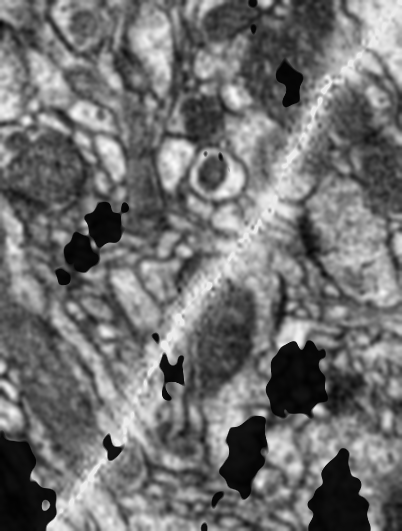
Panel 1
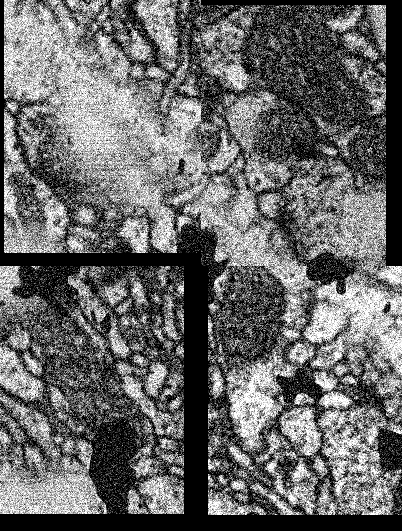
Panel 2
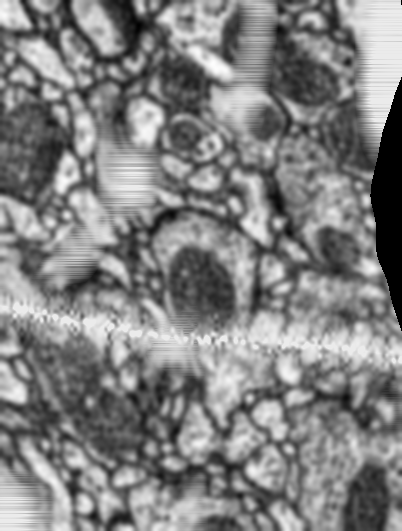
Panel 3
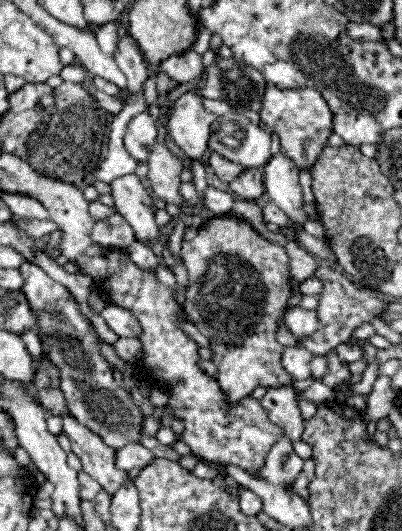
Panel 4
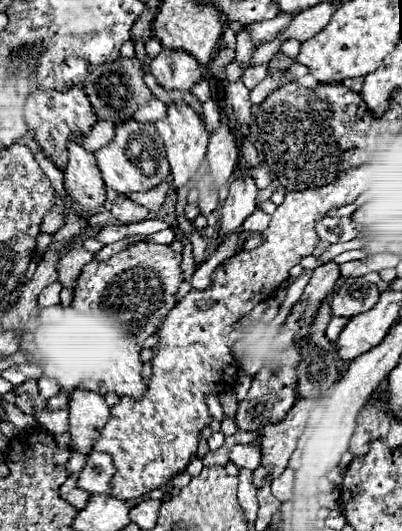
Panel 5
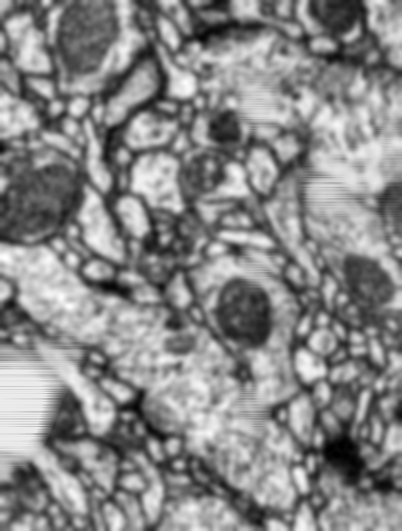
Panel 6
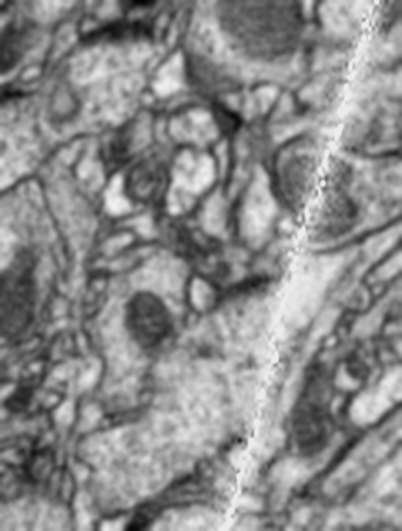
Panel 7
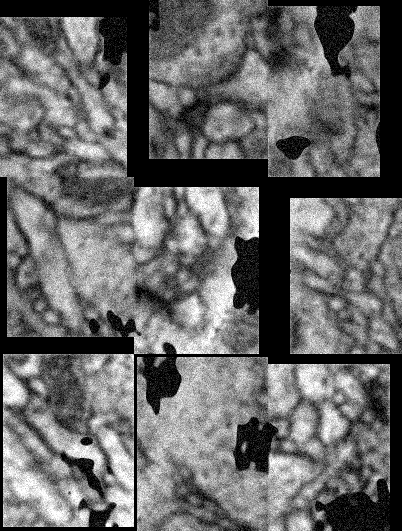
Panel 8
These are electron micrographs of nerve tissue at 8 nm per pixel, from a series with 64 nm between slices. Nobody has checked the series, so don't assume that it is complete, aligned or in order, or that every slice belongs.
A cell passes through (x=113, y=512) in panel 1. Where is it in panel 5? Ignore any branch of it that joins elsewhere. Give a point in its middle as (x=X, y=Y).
(x=278, y=440)

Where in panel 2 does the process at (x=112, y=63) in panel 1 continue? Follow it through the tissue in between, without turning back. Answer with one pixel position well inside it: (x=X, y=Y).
(x=116, y=63)

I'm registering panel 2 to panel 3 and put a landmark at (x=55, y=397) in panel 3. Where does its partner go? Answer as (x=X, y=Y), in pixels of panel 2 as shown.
(x=63, y=389)

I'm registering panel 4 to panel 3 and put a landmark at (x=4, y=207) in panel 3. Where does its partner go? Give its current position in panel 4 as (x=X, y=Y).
(x=49, y=191)

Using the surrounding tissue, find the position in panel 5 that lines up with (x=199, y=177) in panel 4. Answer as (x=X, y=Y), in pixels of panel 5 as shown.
(x=179, y=202)

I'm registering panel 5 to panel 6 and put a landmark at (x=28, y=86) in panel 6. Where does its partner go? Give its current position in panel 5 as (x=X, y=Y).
(x=313, y=12)

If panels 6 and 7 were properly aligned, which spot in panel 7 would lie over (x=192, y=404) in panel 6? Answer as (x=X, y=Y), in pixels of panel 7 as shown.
(x=199, y=411)

